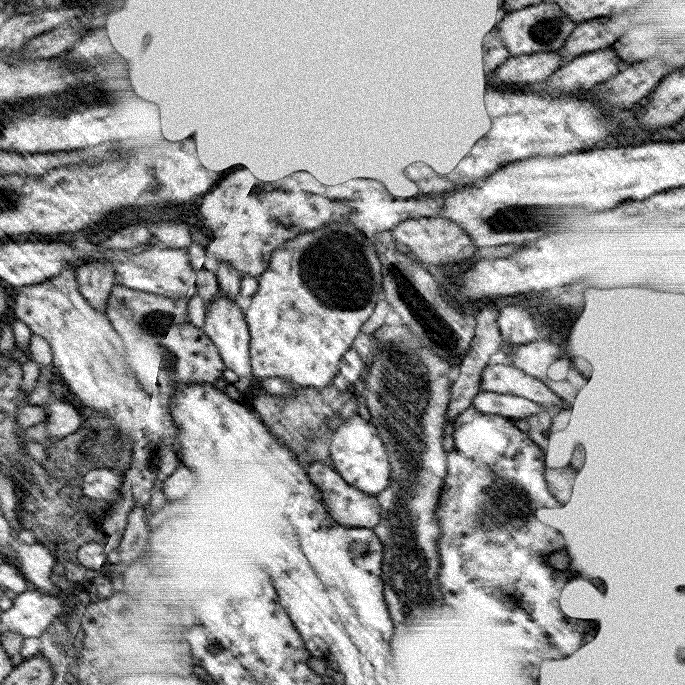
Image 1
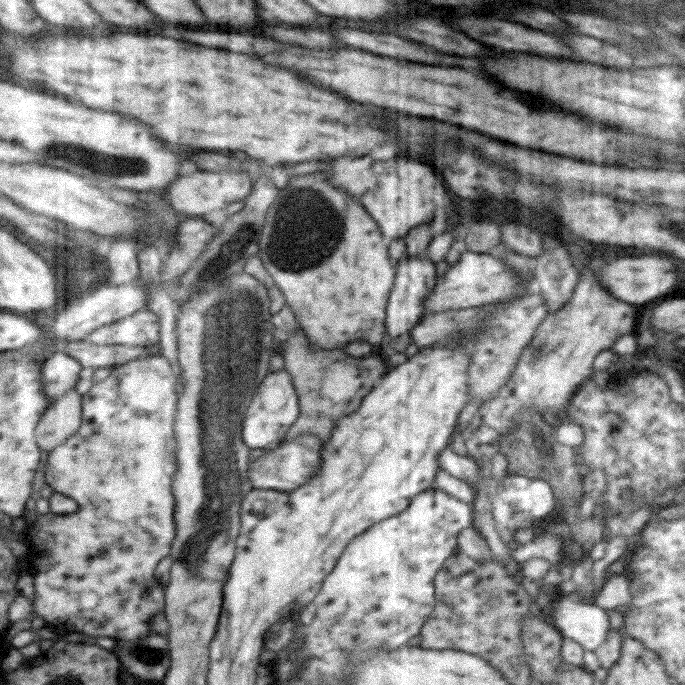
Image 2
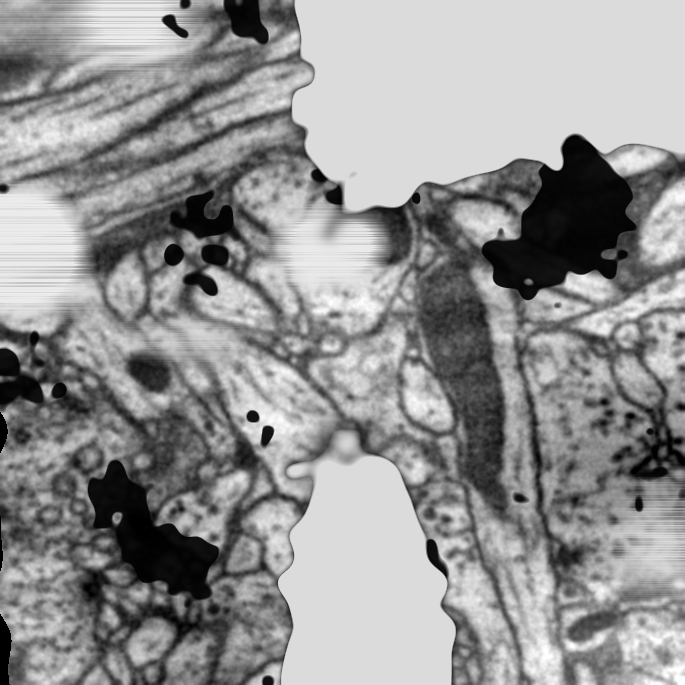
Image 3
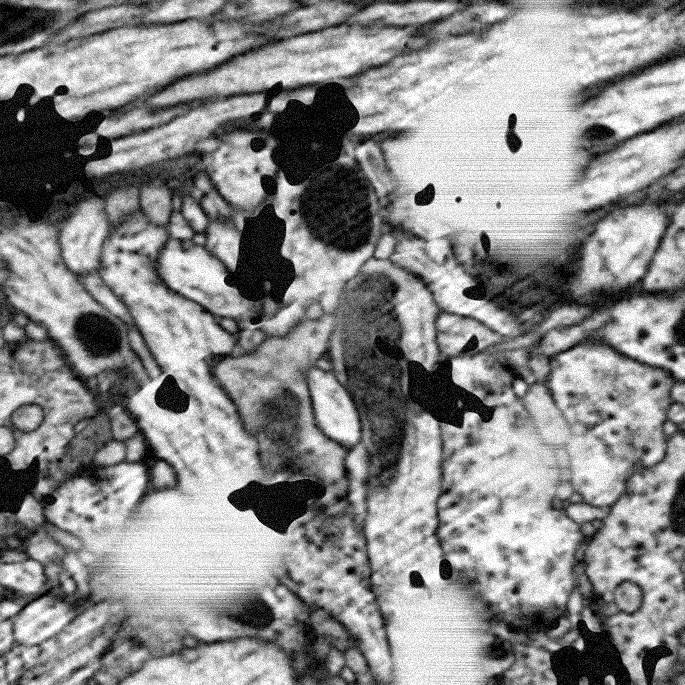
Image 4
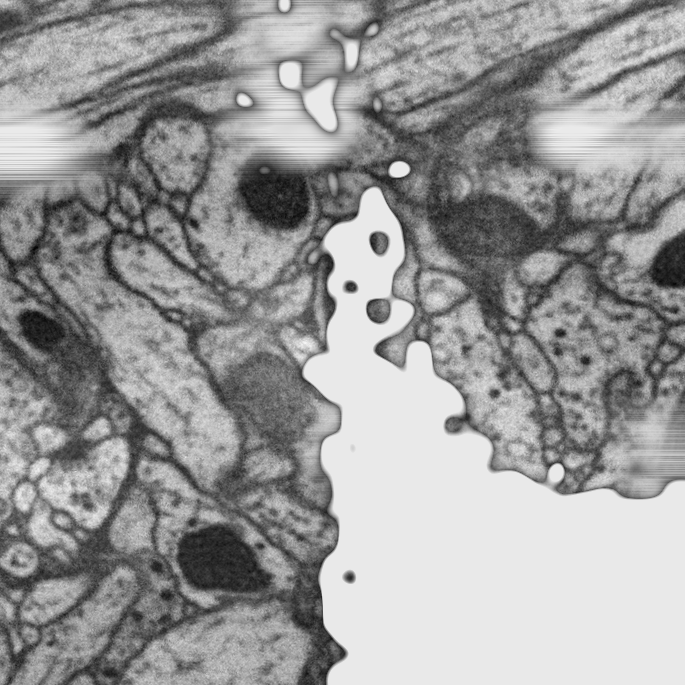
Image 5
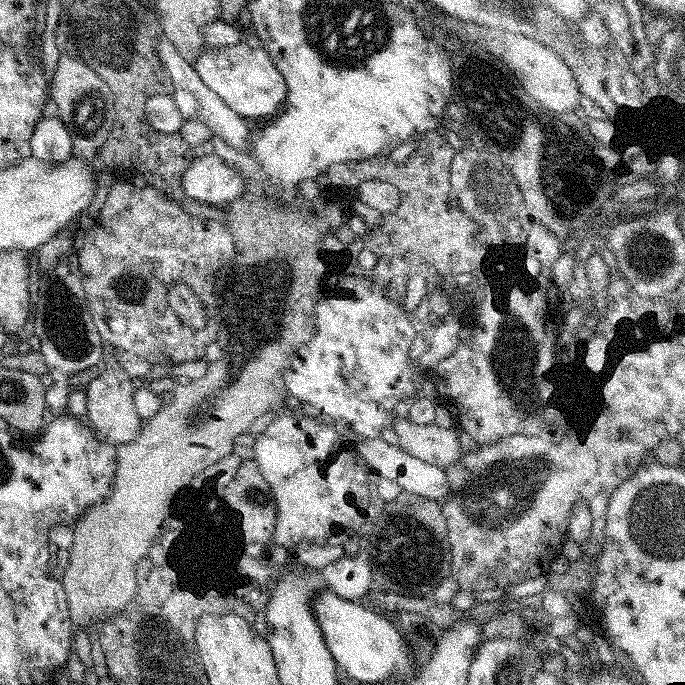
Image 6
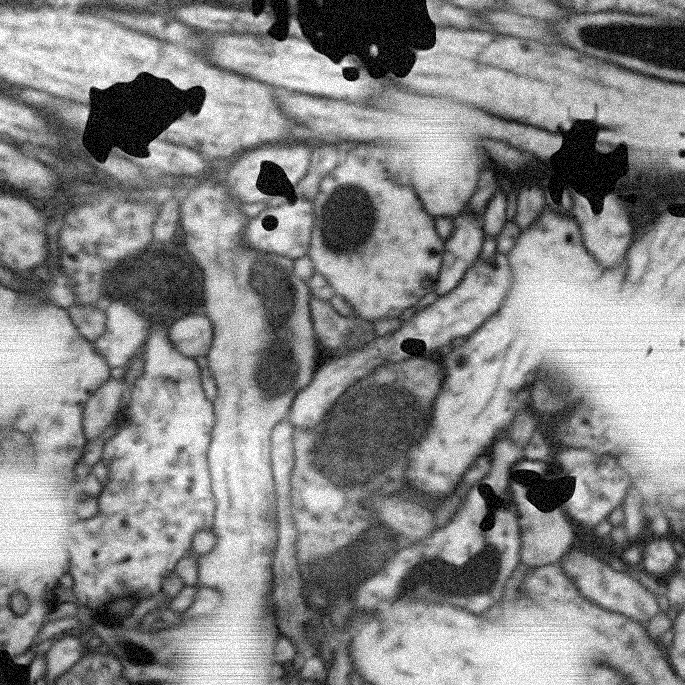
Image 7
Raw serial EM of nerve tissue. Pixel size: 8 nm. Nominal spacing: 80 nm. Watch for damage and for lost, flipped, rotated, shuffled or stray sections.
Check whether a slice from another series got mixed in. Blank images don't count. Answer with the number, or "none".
6

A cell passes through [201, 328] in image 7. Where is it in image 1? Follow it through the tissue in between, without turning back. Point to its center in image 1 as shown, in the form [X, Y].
[506, 379]

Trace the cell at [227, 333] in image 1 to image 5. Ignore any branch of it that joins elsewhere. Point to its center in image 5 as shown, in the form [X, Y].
[162, 228]

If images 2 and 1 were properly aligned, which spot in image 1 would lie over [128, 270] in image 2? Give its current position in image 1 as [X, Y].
[512, 322]

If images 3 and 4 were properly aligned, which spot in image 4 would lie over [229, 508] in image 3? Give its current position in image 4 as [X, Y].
[126, 500]

